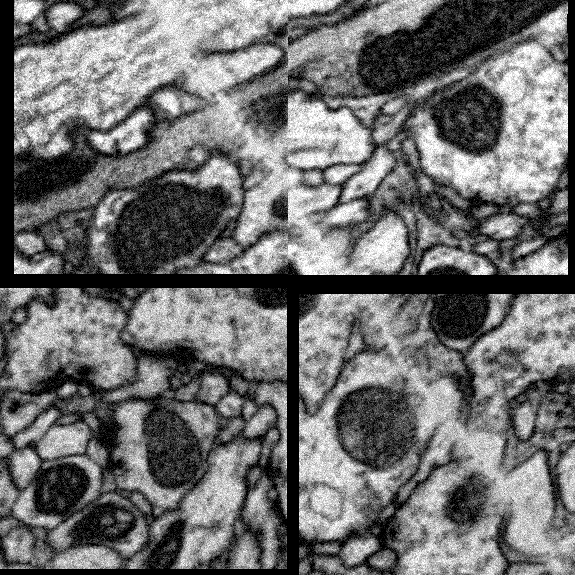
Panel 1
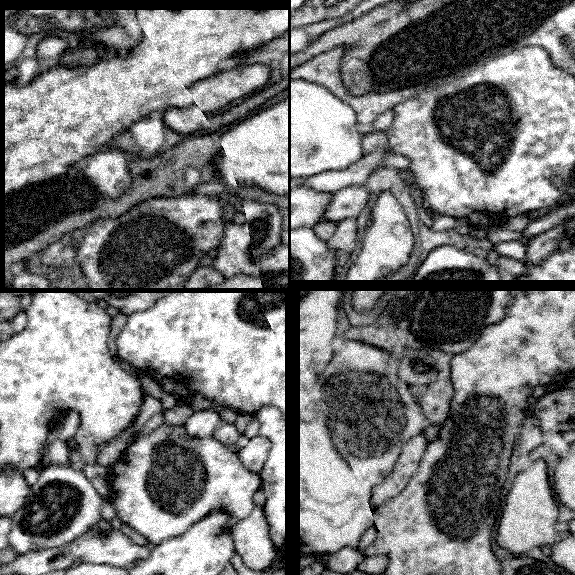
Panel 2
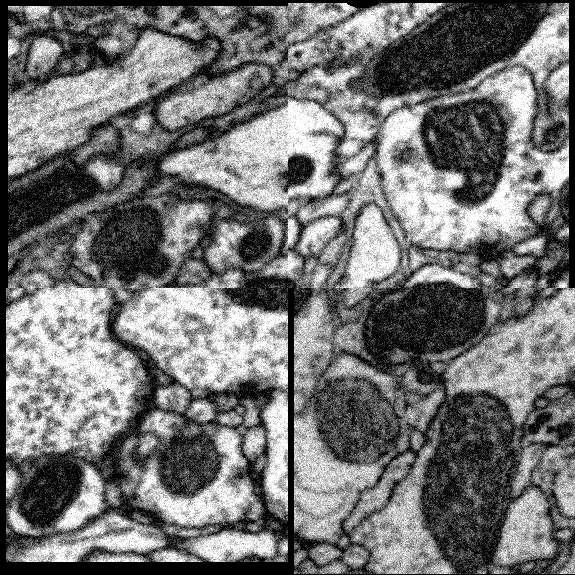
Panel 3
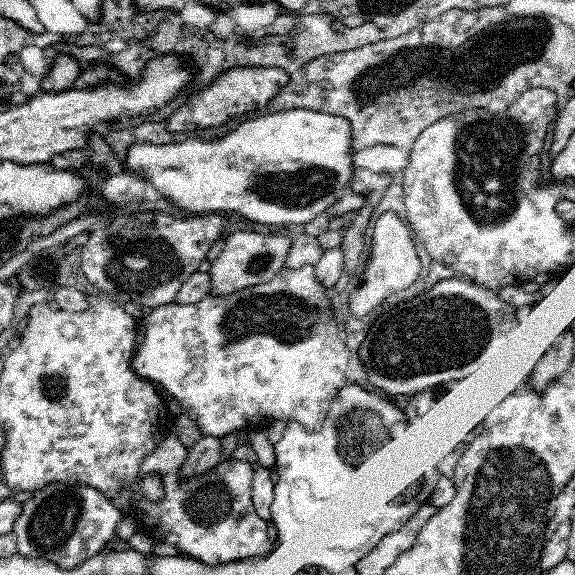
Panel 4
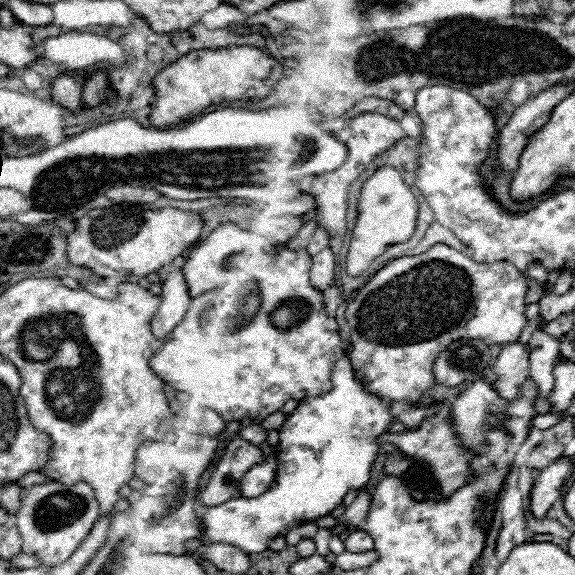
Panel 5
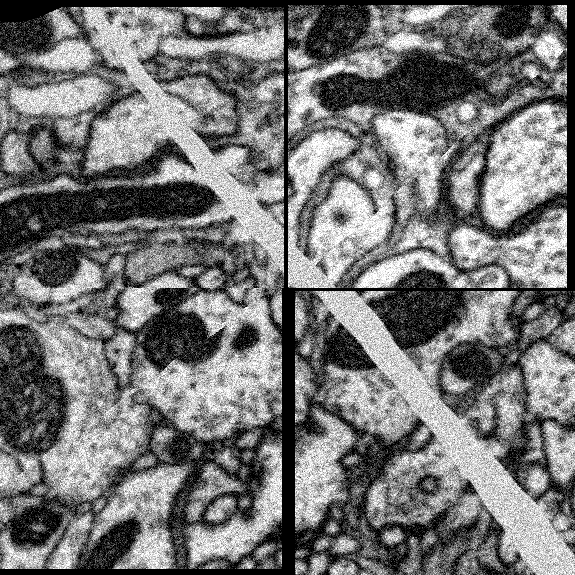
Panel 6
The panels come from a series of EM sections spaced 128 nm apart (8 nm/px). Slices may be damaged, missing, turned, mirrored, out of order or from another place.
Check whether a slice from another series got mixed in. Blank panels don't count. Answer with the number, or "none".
none

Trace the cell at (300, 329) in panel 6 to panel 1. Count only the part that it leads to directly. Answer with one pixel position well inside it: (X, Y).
(361, 186)

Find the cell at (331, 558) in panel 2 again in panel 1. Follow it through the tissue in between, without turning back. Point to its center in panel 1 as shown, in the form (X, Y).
(355, 552)

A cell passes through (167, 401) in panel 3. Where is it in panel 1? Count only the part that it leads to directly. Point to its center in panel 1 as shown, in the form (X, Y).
(187, 393)

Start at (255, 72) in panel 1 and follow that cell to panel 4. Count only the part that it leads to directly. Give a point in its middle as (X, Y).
(244, 89)

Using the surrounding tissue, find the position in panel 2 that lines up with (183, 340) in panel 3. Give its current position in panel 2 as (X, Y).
(179, 366)

